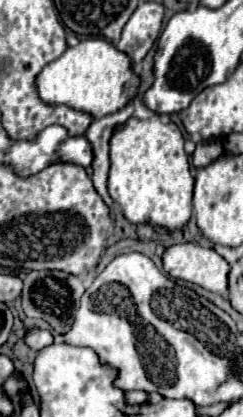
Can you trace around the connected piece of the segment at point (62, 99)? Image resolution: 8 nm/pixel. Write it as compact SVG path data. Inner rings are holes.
M85 38L77 46L67 48L63 56L49 62L39 78L39 96L49 104L67 104L75 110L103 118L115 114L135 98L141 86L141 78L131 68L131 56L117 50L117 46L105 38Z

